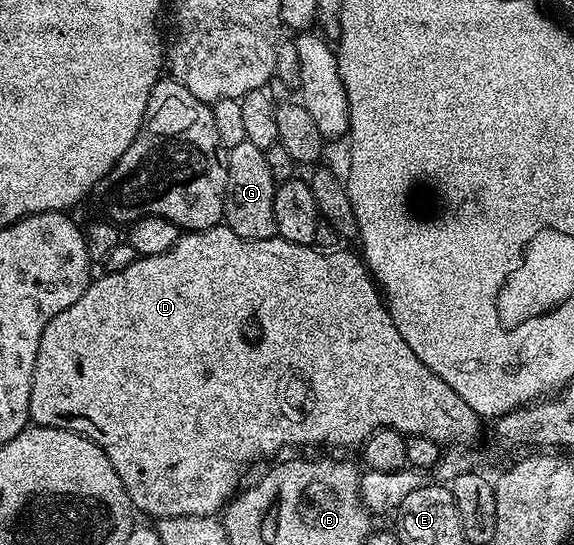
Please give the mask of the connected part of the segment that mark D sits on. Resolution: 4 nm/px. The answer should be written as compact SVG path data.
M221 223L214 226L213 229L197 229L185 232L174 243L174 247L170 247L170 251L162 251L162 255L137 256L136 261L130 263L130 267L113 273L105 272L104 277L98 278L97 281L95 278L86 287L86 291L82 291L82 296L79 297L78 303L70 303L70 307L66 311L54 315L54 319L50 319L50 323L46 323L46 331L42 331L38 355L36 356L36 366L32 376L32 390L30 391L30 411L28 415L31 424L45 425L55 429L73 429L76 433L83 433L85 437L90 438L98 447L102 447L102 451L106 451L110 463L114 463L114 471L118 471L118 479L122 479L122 483L130 495L133 510L140 512L141 509L146 516L152 517L148 519L210 517L219 514L241 488L242 480L240 481L240 476L247 471L248 464L251 461L256 461L259 457L273 456L272 458L275 458L280 455L275 455L275 453L280 453L283 449L296 449L299 445L329 445L332 448L329 450L344 451L340 449L352 449L355 445L356 448L363 446L364 442L368 440L368 436L376 429L393 429L408 437L434 439L442 447L448 444L464 445L468 443L466 441L474 440L480 425L482 425L482 418L470 407L470 403L466 403L466 399L462 399L462 395L458 395L458 391L454 391L454 387L449 387L447 383L442 383L442 379L438 379L438 375L434 375L434 371L430 371L430 367L426 367L426 363L420 358L419 353L414 352L412 345L406 343L406 339L402 339L402 335L398 335L398 327L394 327L394 319L390 319L385 298L382 296L376 282L372 280L372 274L368 272L368 267L363 260L355 252L353 252L354 254L340 252L325 251L312 245L290 243L279 235L270 239L262 239L261 241L247 241L238 235L234 235L232 229Z

